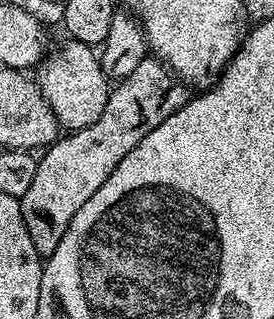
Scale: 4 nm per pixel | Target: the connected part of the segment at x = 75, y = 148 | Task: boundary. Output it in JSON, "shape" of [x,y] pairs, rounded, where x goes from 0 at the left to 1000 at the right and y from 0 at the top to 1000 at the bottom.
{"shape":[[[562,182],[518,188],[471,245],[431,254],[394,285],[383,345],[369,345],[354,382],[270,404],[139,492],[135,549],[69,643],[91,683],[91,721],[106,721],[106,746],[120,746],[120,771],[135,771],[146,806],[186,803],[193,784],[208,784],[223,746],[237,746],[237,721],[252,721],[252,696],[266,696],[266,671],[281,671],[281,658],[296,658],[296,646],[383,583],[442,495],[456,495],[529,420],[573,408],[573,395],[588,395],[588,382],[602,382],[602,370],[686,310],[686,279],[606,201]]]}

